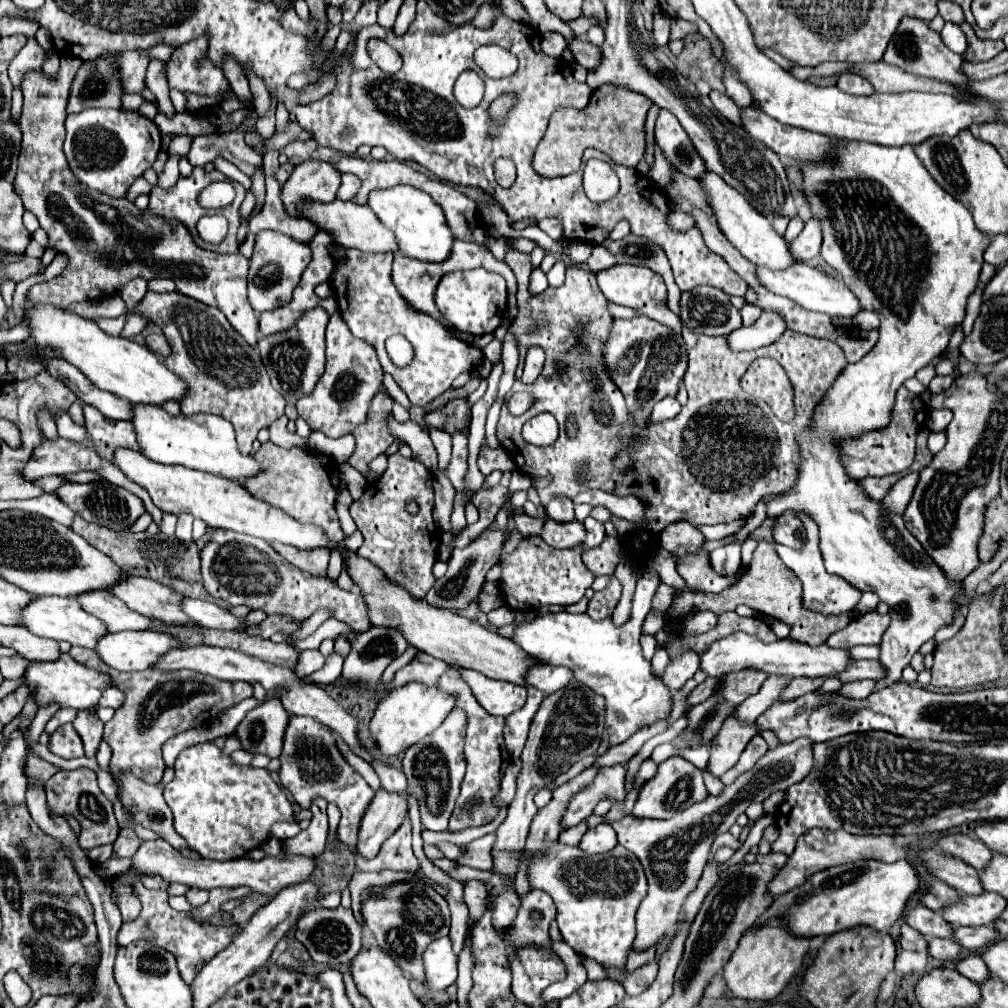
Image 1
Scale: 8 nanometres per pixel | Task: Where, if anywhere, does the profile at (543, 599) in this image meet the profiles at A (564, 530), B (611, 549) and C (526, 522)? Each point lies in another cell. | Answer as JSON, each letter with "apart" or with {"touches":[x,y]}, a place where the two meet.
{"A":{"touches":[565,548]},"B":{"touches":[589,548]},"C":{"touches":[531,535]}}

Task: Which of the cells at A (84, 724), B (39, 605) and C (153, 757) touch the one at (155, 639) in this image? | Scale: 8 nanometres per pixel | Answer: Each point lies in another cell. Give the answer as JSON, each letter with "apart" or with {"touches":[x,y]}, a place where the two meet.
{"A":"apart","B":{"touches":[100,639]},"C":{"touches":[118,669]}}

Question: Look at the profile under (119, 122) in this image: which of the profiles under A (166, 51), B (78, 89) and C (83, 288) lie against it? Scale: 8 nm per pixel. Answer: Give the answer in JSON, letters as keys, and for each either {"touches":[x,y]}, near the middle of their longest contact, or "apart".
{"A":"apart","B":{"touches":[94,107]},"C":{"touches":[75,174]}}

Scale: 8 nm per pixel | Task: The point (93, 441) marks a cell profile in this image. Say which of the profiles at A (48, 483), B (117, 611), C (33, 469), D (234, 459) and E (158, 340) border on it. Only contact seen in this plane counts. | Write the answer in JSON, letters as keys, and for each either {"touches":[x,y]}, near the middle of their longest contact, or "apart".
{"A":"apart","B":"apart","C":{"touches":[94,451]},"D":{"touches":[136,435]},"E":"apart"}

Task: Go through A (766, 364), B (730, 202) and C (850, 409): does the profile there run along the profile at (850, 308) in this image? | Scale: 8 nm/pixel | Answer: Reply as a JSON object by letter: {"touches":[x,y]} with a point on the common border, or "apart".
{"A":"apart","B":{"touches":[774,270]},"C":{"touches":[849,289]}}

